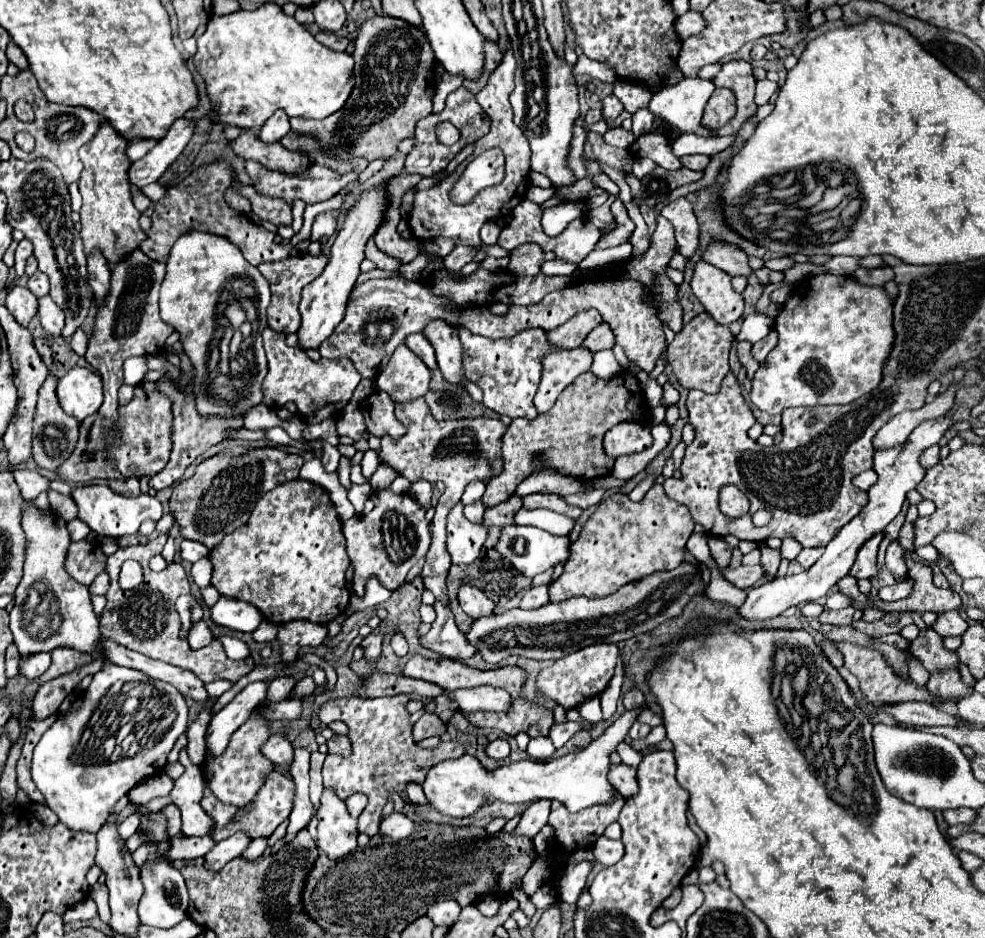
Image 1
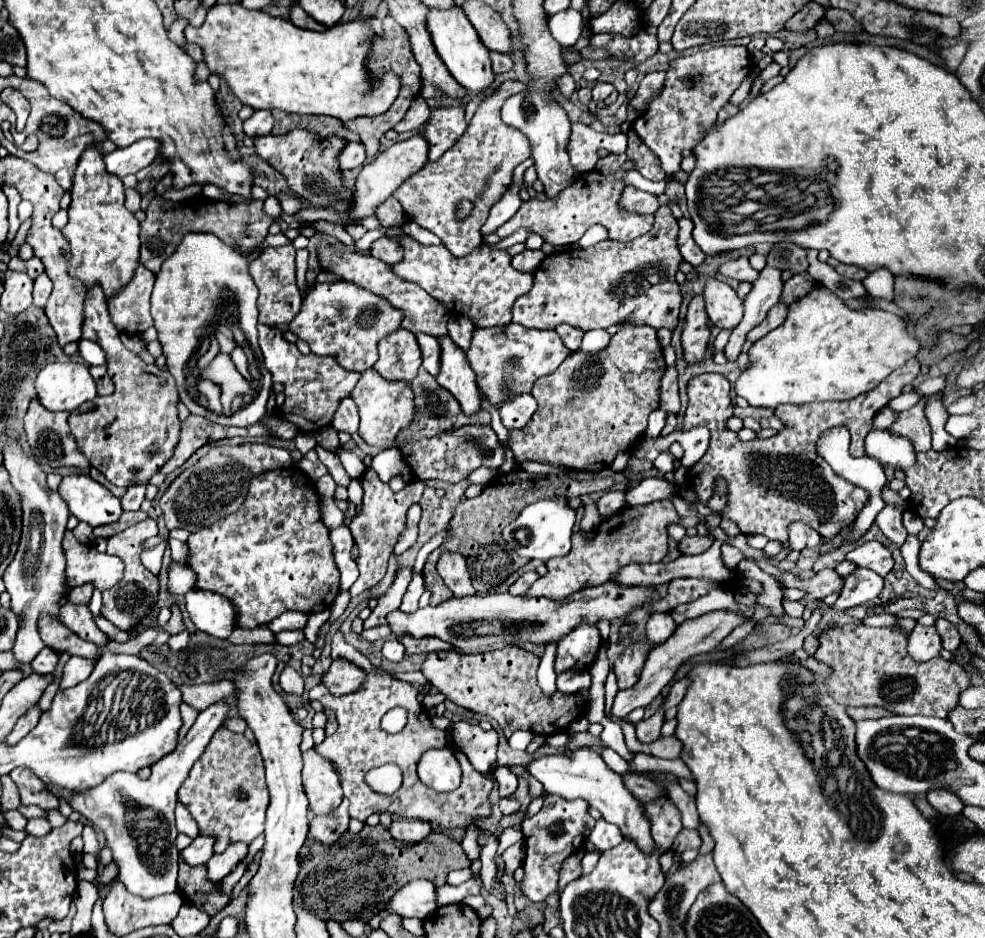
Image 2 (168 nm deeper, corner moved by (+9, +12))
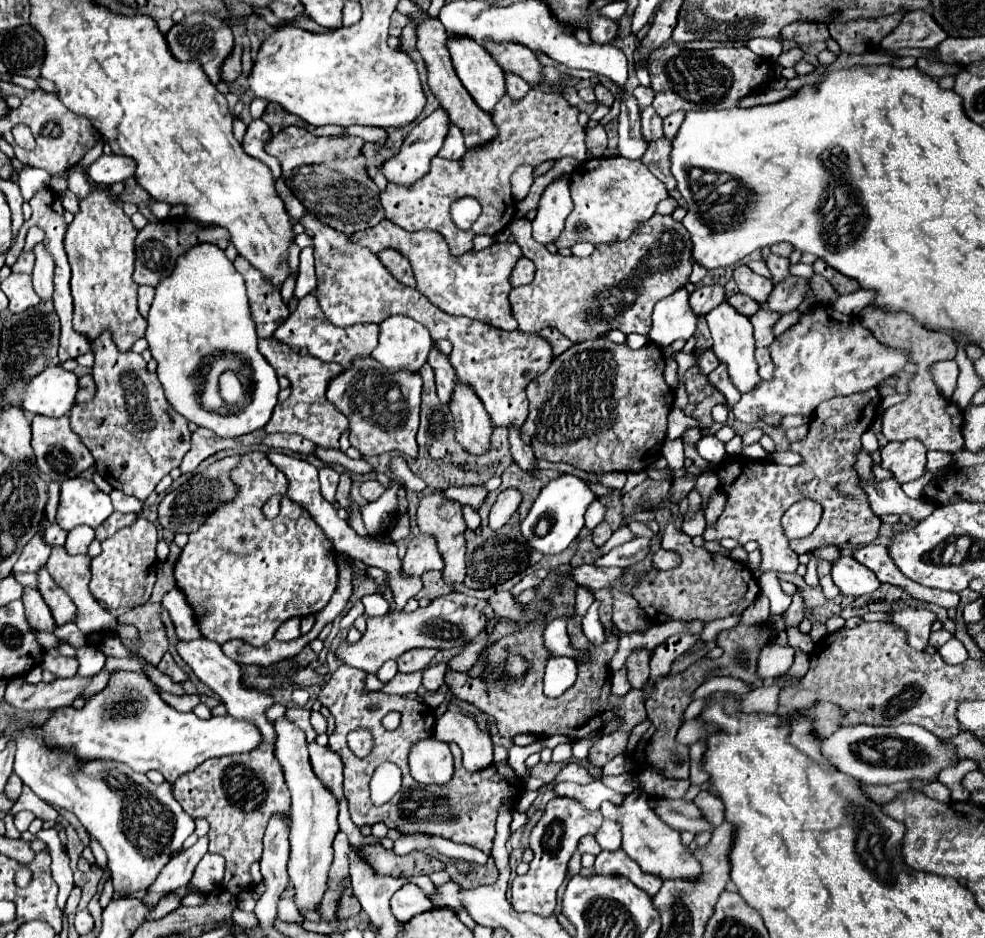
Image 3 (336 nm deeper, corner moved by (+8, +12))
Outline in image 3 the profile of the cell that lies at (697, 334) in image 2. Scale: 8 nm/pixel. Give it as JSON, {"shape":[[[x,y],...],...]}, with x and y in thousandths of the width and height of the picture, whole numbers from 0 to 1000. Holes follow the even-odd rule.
{"shape":[[[712,305],[699,316],[699,326],[708,337],[712,337],[724,330],[726,326],[730,326],[730,322],[734,320],[736,320],[734,305]]]}

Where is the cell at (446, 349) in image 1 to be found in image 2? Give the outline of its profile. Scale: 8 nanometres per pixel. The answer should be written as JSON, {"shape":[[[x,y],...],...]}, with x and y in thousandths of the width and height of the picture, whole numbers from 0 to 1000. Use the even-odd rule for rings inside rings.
{"shape":[[[457,358],[447,360],[449,369],[449,401],[445,401],[445,409],[453,414],[467,431],[471,441],[483,441],[489,437],[487,433],[487,416],[483,412],[481,397],[473,386],[471,373],[467,373]]]}

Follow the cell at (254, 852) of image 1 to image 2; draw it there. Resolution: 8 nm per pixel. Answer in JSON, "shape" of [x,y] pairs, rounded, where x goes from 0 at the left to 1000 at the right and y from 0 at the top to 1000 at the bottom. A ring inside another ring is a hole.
{"shape":[[[231,902],[227,910],[217,910],[217,915],[213,915],[209,919],[209,936],[211,940],[219,942],[223,940],[229,932],[234,932],[242,919],[250,913],[252,902]]]}

